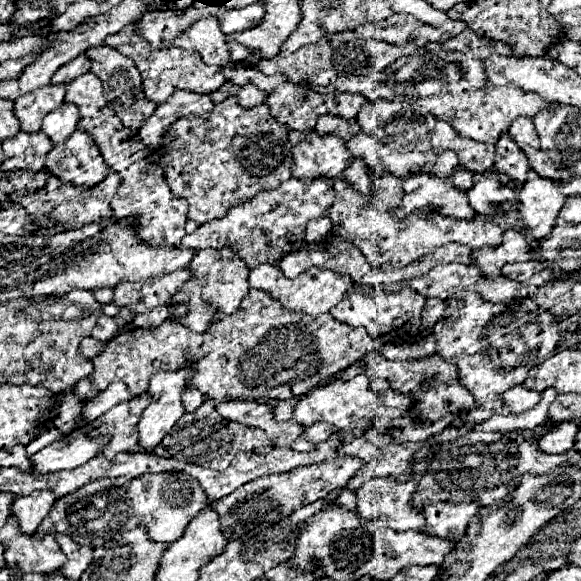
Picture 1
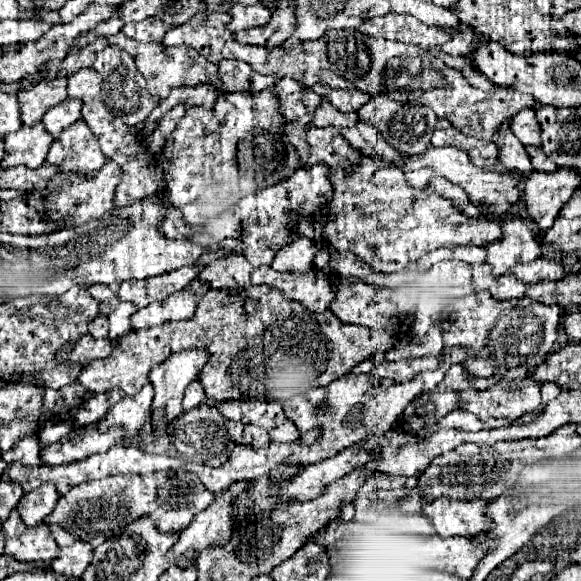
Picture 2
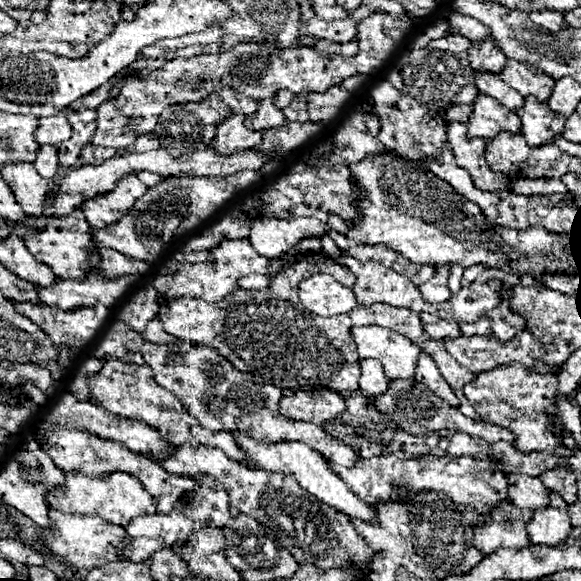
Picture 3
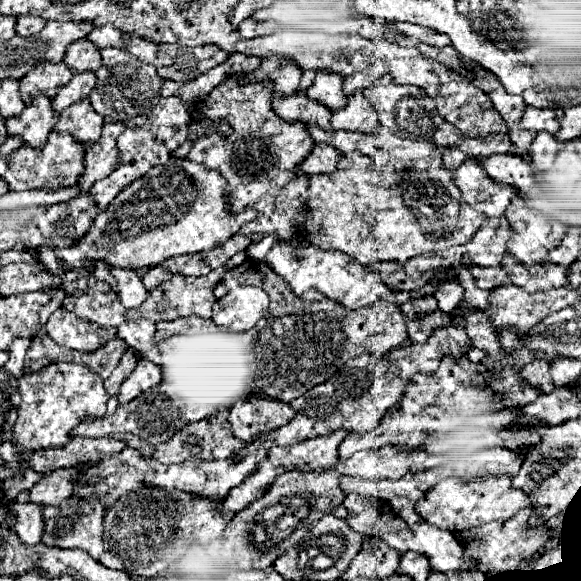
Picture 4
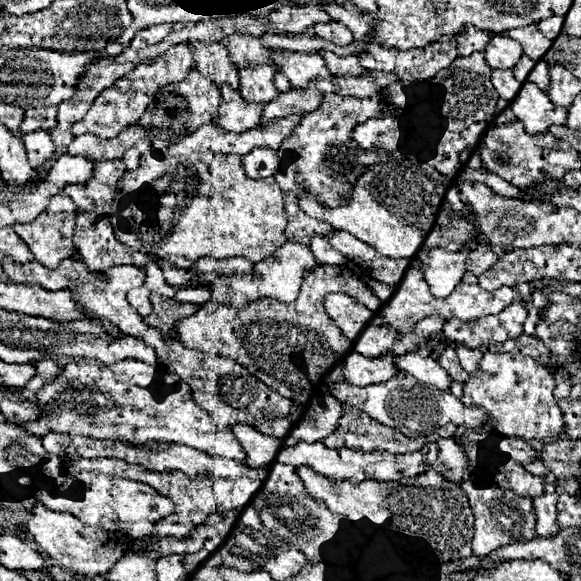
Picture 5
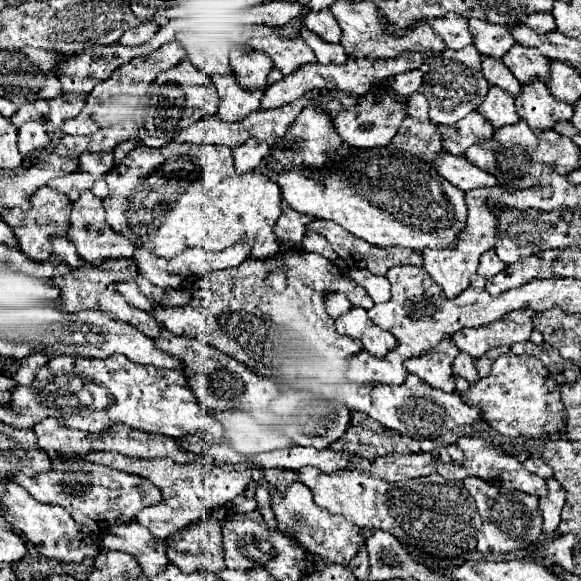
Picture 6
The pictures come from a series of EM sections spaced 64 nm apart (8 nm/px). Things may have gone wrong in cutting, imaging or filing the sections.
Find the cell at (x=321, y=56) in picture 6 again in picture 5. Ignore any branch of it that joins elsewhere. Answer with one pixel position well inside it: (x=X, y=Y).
(x=347, y=66)

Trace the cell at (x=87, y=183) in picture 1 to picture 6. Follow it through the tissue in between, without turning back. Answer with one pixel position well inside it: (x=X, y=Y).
(x=498, y=110)

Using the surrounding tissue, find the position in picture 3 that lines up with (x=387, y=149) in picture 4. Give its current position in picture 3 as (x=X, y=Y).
(x=207, y=162)

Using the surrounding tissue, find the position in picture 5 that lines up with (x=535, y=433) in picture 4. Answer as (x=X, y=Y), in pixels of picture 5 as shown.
(x=51, y=437)

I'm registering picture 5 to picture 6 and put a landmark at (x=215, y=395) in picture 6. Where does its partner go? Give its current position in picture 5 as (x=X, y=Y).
(x=225, y=401)

